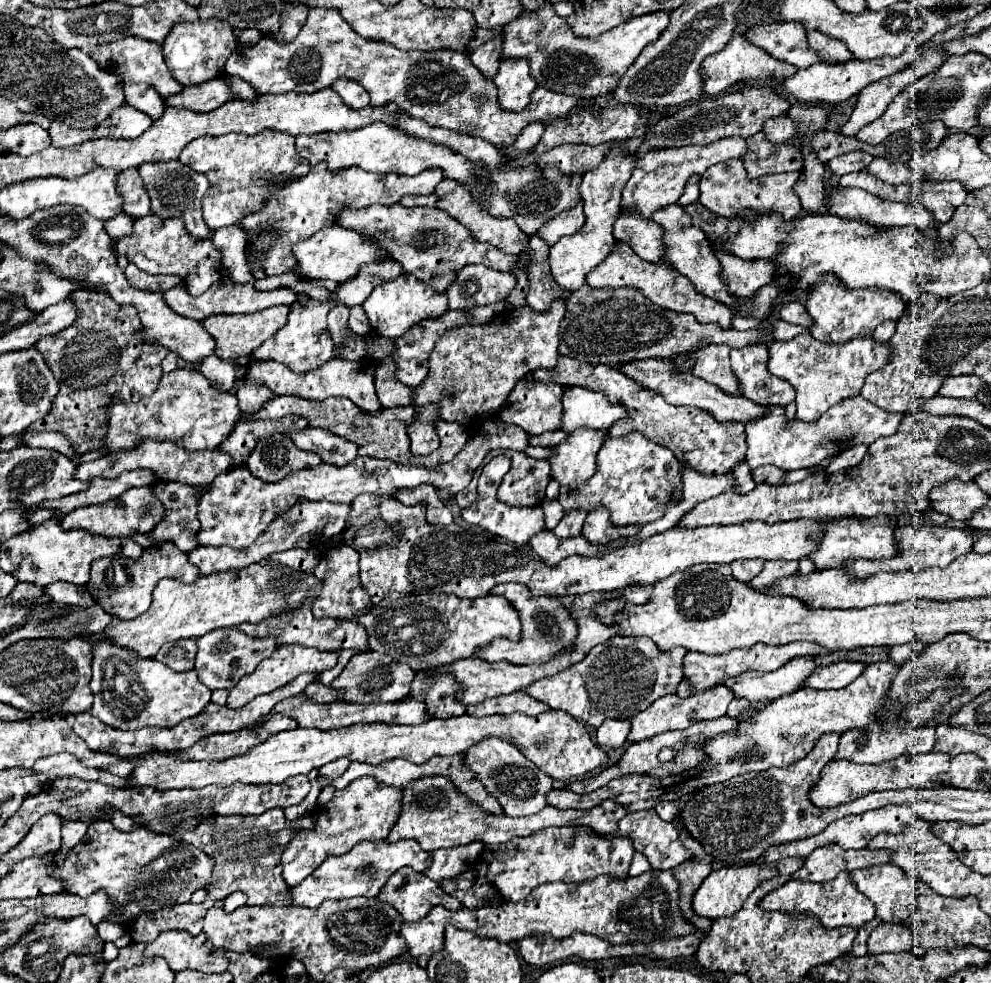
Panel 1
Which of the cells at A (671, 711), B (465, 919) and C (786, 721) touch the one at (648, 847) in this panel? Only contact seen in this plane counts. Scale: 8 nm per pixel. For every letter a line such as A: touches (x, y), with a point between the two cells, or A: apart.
A: apart
B: touches (661, 869)
C: touches (641, 809)

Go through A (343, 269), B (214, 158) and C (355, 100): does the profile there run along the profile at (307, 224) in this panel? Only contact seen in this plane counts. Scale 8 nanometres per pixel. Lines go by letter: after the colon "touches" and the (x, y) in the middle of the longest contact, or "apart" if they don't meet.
A: touches (305, 239)
B: touches (268, 190)
C: apart

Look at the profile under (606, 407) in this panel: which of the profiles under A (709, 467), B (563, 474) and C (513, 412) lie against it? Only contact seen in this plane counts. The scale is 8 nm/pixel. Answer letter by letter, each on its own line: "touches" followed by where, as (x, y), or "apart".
A: touches (607, 400)
B: touches (589, 428)
C: touches (561, 408)

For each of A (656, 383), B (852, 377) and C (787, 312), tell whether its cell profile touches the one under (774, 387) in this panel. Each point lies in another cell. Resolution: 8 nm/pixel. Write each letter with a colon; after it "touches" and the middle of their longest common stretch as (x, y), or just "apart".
A: touches (752, 401)
B: touches (778, 376)
C: apart

